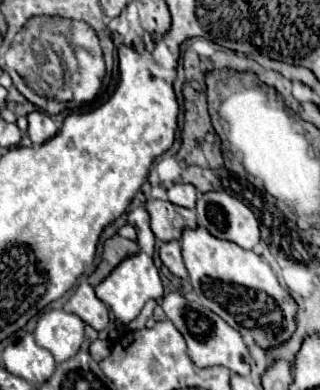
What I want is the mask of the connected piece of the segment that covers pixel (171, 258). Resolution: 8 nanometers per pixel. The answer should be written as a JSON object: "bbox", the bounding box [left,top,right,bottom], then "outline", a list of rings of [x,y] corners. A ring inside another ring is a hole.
{"bbox":[160,241,188,279],"outline":[[[178,241],[162,243],[162,247],[160,247],[160,259],[170,269],[170,273],[174,273],[176,277],[188,279],[188,273],[186,273],[184,261],[182,261],[182,249],[180,249]]]}

